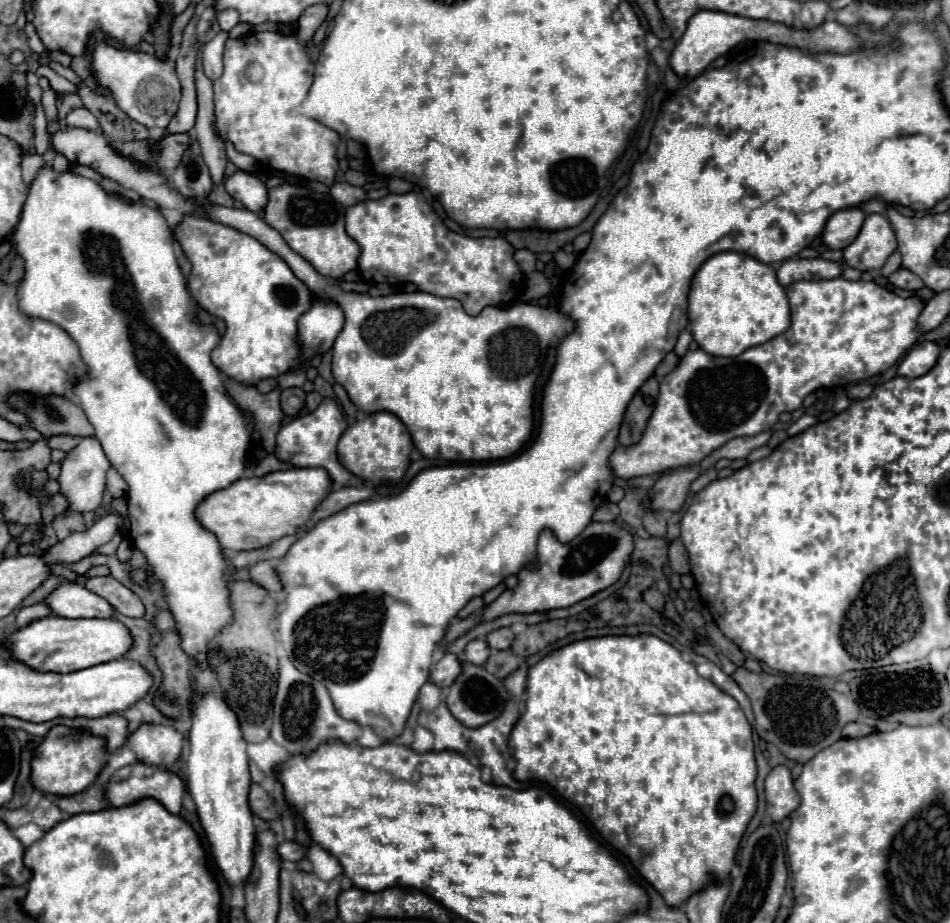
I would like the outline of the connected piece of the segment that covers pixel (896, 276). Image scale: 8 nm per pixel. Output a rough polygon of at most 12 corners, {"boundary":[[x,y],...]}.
{"boundary":[[906,268],[888,278],[896,288],[920,290],[922,280]]}

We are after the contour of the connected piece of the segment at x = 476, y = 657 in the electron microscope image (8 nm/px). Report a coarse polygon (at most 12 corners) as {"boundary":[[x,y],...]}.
{"boundary":[[480,638],[470,640],[464,648],[464,660],[484,664],[490,648]]}

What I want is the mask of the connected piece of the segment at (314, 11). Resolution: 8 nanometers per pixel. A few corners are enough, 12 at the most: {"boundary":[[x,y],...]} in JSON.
{"boundary":[[328,4],[308,6],[298,20],[302,42],[314,36],[328,16]]}

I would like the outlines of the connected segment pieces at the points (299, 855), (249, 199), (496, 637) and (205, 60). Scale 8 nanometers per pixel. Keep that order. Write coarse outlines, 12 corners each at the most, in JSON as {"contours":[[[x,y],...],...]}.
{"contours":[[[296,842],[278,846],[282,860],[298,862],[306,856],[306,848]],[[254,174],[226,178],[226,192],[252,212],[266,206],[268,188]],[[510,628],[492,630],[486,642],[492,650],[506,650],[514,640]],[[226,32],[202,48],[202,68],[210,80],[222,74]]]}

